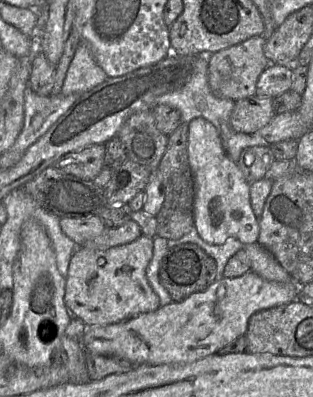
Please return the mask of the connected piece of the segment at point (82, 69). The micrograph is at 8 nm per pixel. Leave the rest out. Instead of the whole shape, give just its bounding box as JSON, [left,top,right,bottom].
[61,42,107,95]

